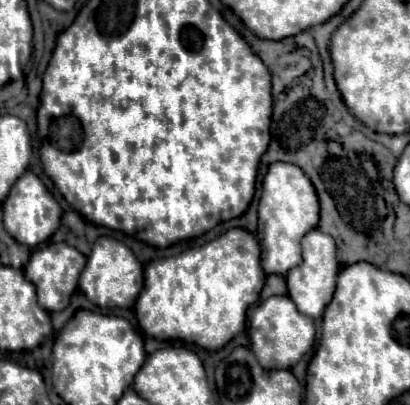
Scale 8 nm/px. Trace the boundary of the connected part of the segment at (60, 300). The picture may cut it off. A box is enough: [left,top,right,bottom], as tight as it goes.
[24,242,84,312]

